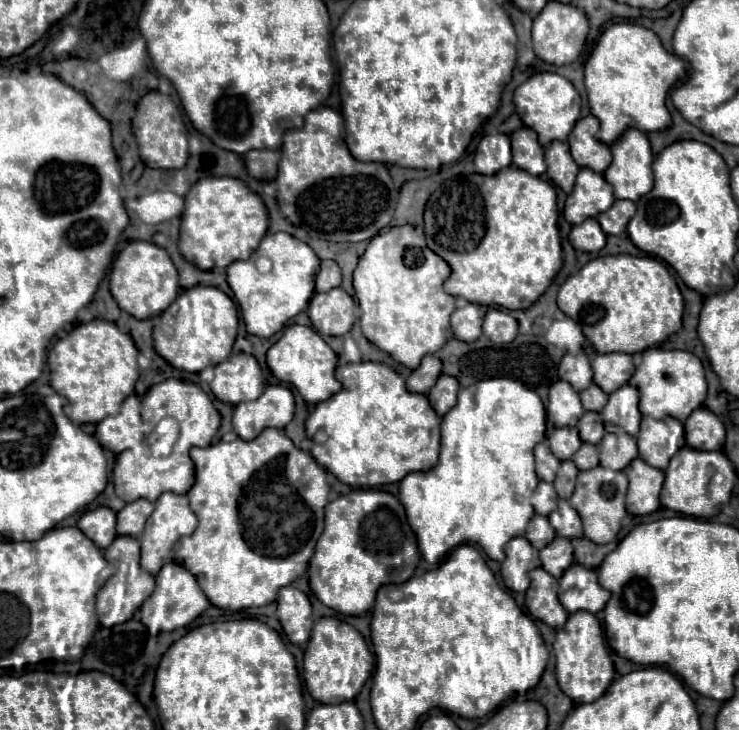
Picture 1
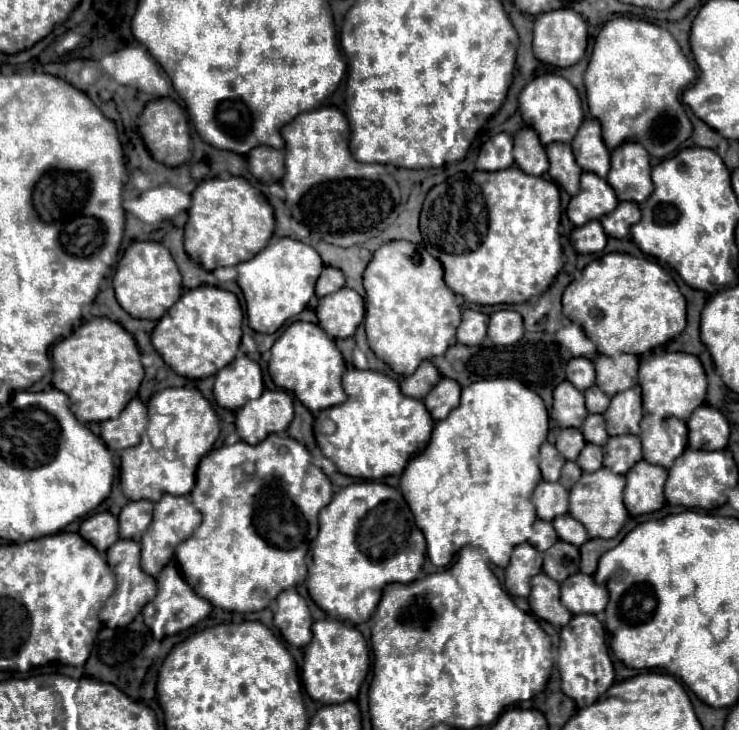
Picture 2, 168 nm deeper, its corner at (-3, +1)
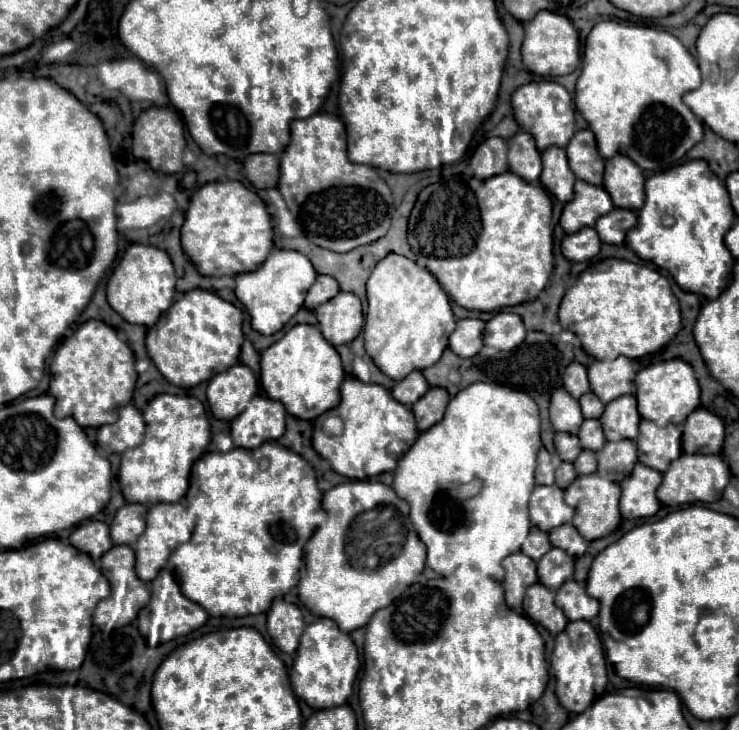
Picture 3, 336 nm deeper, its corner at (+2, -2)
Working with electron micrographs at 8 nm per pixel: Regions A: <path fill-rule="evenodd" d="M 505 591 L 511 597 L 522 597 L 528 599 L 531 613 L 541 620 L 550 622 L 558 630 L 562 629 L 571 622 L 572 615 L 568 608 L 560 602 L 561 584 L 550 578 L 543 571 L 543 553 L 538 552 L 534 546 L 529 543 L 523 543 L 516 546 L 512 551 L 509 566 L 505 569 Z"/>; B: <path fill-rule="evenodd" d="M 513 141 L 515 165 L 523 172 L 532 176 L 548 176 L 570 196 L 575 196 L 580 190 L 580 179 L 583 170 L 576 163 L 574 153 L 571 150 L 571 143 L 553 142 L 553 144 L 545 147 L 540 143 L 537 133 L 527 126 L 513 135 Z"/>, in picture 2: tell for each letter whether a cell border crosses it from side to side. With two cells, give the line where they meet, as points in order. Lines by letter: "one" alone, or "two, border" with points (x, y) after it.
A: two, border (542, 571), (529, 580), (530, 591), (527, 597)
B: two, border (545, 147), (548, 161), (547, 175)

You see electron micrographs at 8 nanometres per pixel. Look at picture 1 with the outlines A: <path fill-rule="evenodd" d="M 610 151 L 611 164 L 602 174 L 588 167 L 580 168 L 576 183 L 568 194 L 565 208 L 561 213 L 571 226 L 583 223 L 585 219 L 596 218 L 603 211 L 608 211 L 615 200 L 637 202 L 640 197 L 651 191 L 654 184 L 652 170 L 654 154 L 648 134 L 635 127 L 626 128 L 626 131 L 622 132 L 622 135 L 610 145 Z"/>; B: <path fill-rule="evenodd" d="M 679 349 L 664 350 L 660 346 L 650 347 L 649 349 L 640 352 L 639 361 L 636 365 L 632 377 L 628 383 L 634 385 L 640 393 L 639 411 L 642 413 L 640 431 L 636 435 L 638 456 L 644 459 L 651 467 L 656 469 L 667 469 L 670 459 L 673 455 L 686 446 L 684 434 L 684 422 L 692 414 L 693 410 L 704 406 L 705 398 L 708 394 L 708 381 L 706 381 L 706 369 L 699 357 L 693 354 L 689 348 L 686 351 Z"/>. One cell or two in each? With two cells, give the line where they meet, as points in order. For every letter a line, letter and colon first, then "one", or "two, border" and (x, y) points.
A: two, border (603, 174), (612, 186), (613, 196), (616, 199)
B: two, border (642, 416), (648, 415), (655, 418), (674, 417), (683, 423)

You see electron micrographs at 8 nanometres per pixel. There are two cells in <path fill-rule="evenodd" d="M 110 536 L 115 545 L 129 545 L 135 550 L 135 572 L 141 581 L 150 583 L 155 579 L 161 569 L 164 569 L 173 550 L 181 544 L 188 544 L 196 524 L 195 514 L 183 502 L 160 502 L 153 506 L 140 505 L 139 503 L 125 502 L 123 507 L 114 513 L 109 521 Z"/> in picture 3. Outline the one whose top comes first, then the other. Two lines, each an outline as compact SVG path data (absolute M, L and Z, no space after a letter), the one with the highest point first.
M125 502L110 519L110 536L115 545L136 545L143 534L146 524L148 506Z
M160 502L150 506L146 515L143 534L134 546L135 572L141 581L150 583L161 569L164 569L173 550L181 544L188 544L196 524L195 514L183 502Z

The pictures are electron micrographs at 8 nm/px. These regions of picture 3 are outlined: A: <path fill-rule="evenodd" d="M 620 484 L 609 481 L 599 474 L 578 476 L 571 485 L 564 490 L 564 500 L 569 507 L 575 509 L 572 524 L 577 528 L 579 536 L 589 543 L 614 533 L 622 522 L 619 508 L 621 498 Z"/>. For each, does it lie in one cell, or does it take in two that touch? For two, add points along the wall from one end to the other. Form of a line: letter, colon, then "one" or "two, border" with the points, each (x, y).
A: one

